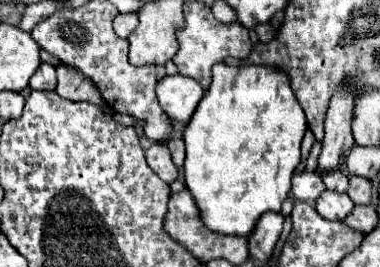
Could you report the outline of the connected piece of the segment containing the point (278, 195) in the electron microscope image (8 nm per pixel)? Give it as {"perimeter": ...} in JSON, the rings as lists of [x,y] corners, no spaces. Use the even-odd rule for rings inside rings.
{"perimeter":[[[254,64],[212,66],[212,84],[184,130],[186,188],[198,206],[200,220],[210,232],[248,236],[262,214],[280,212],[282,202],[290,194],[290,178],[300,164],[300,144],[306,128],[304,110],[282,72]]]}

